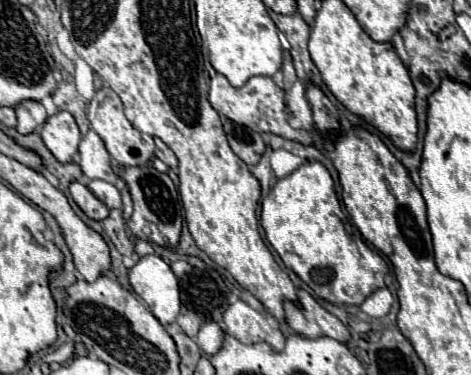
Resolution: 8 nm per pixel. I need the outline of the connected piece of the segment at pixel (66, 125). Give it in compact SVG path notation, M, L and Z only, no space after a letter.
M60 111L48 117L40 131L40 137L60 163L72 163L78 155L78 143L82 135L74 117L68 111Z

